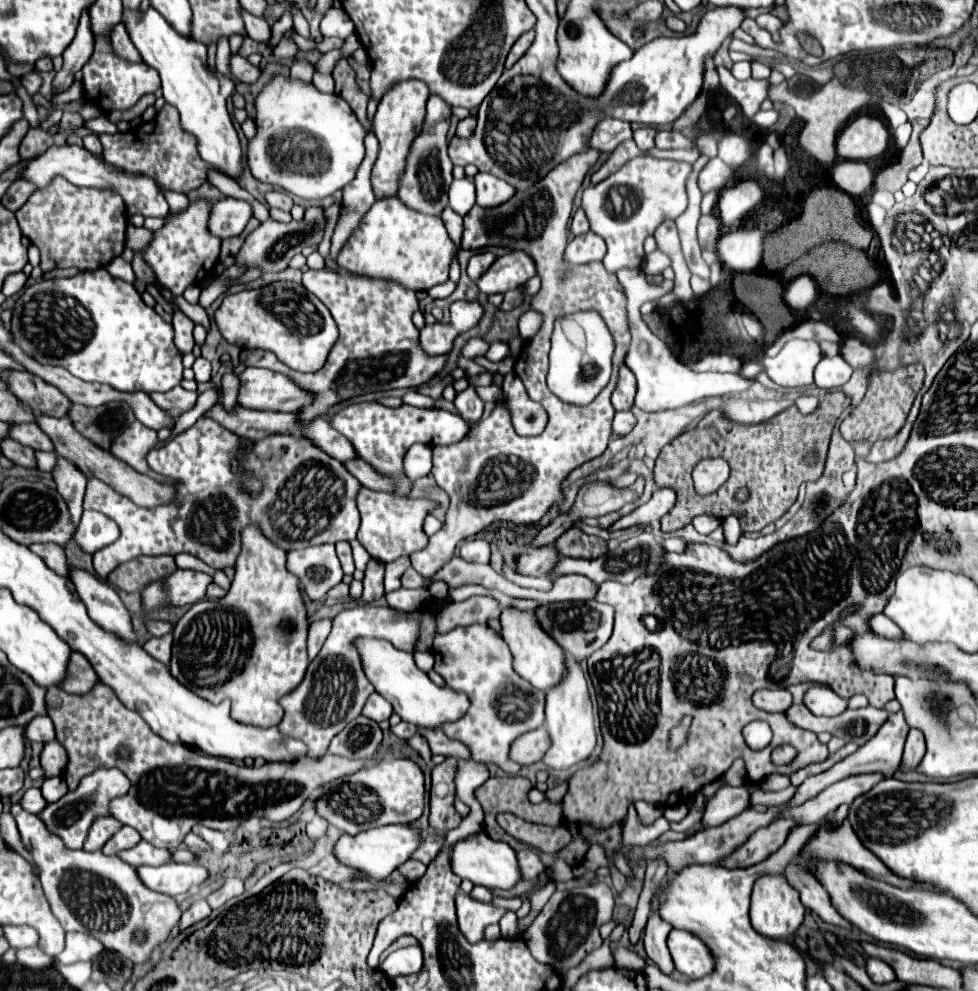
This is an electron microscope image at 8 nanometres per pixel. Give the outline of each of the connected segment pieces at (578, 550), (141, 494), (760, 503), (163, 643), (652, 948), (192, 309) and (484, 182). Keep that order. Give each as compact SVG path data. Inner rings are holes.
M573 526L569 530L565 530L555 542L553 542L555 550L561 556L571 556L571 558L599 558L603 554L607 554L607 540L597 538L597 536L587 536L581 528Z
M41 416L41 420L37 420L37 424L41 426L41 430L53 440L55 444L55 452L59 456L63 456L65 460L69 460L71 464L75 464L87 478L99 478L105 484L109 484L113 490L117 490L121 496L129 498L131 502L139 504L141 508L155 508L155 506L165 506L171 504L175 498L175 488L171 486L163 486L157 484L155 480L151 480L149 476L143 476L139 472L135 472L133 468L129 468L125 462L117 460L111 452L101 452L101 448L97 448L91 440L85 440L71 424L71 420L65 418L49 418L49 416Z
M827 392L817 410L811 414L801 414L797 406L789 406L781 414L773 416L761 424L737 424L729 420L723 410L711 410L695 428L677 436L671 444L667 444L653 470L653 480L657 486L673 486L677 490L675 508L661 520L663 532L675 532L687 524L691 518L699 514L713 514L717 518L727 518L735 512L743 512L743 530L745 532L761 532L767 524L781 518L791 504L797 500L797 490L803 482L813 482L823 472L823 458L815 468L809 468L805 462L807 452L827 454L829 438L839 414L849 406L849 398L839 392ZM701 458L723 458L731 466L729 480L713 494L713 496L697 496L693 488L691 472ZM747 488L749 498L737 500L737 490Z
M165 634L165 636L159 636L159 638L151 638L149 642L143 644L143 650L153 656L155 660L159 660L161 664L169 666L169 660L171 660L171 634Z
M651 912L649 922L645 926L645 952L647 956L659 966L659 970L663 974L671 974L673 972L673 960L669 956L669 948L667 948L667 934L673 930L673 926L669 922L665 922L657 912Z
M173 296L172 299L173 302L191 319L193 322L203 325L207 331L209 331L210 328L210 320L209 316L206 313L205 309L203 309L198 304L190 304L188 303L184 297Z
M479 172L475 176L475 188L477 188L477 204L481 204L483 208L493 208L495 204L501 204L515 192L511 184L485 172Z

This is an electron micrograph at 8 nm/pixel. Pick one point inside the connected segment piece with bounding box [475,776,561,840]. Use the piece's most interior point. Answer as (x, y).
(508, 794)

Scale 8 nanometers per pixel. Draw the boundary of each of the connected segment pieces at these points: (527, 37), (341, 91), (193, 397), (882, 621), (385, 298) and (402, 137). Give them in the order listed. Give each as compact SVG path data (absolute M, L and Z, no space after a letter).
M529 30L529 32L525 32L515 44L513 44L513 48L511 48L511 52L509 52L509 56L507 56L507 62L505 62L505 68L511 68L525 52L527 52L527 48L529 48L529 44L533 42L533 36L535 36L535 32L533 30Z
M343 60L337 66L337 72L333 72L333 80L335 80L335 94L341 96L351 106L351 110L355 112L355 116L363 124L365 132L371 132L371 122L367 120L367 114L365 114L367 96L359 90L359 86L355 82L355 72L351 70L349 62Z
M177 386L169 392L153 392L153 402L165 410L173 420L177 420L183 412L189 412L197 402L197 392L187 392L185 388Z
M883 614L873 616L869 624L871 624L871 630L873 630L873 632L877 632L879 636L883 636L883 638L899 640L899 638L903 636L903 632L897 628L897 624L893 624L893 622L891 622L887 616L883 616Z
M325 266L321 270L307 270L303 272L303 286L313 292L333 314L337 326L339 326L339 338L333 344L327 362L321 370L317 372L295 372L289 366L285 366L277 356L273 356L273 352L265 352L265 350L243 350L241 352L241 360L247 366L259 366L259 368L269 368L269 370L277 370L277 372L285 372L287 376L293 376L293 380L297 380L297 384L305 384L305 388L313 388L313 392L317 392L317 404L313 404L313 408L305 408L305 412L299 412L299 416L321 416L325 414L333 404L359 396L363 392L371 390L385 390L385 386L389 388L413 388L419 386L423 382L427 382L433 374L437 374L443 364L445 364L445 356L425 356L425 352L421 352L419 346L419 330L415 330L413 324L413 314L419 310L419 300L417 300L417 292L411 288L401 286L399 282L393 280L385 280L385 278L375 278L375 276L345 276L339 274L337 270Z
M403 80L393 84L381 98L377 114L373 118L373 132L379 138L379 158L373 166L371 182L373 190L377 192L377 198L393 196L397 194L397 180L401 176L401 168L405 168L405 156L409 152L409 144L413 142L413 136L417 130L421 130L421 120L425 118L425 104L429 98L429 88L421 80Z

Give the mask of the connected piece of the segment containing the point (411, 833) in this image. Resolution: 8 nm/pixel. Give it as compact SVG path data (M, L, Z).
M391 824L385 828L373 828L373 830L365 830L357 836L349 836L343 834L337 844L335 844L335 856L341 864L355 868L359 872L365 872L369 876L373 876L373 880L383 880L385 876L389 876L389 872L393 872L395 868L399 868L401 864L405 864L409 860L409 856L421 846L421 832L409 824Z

